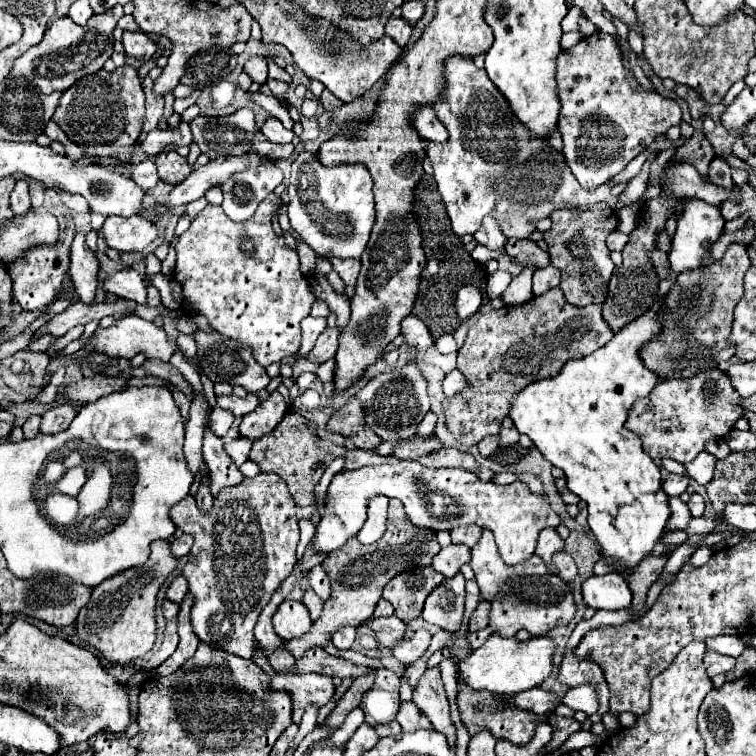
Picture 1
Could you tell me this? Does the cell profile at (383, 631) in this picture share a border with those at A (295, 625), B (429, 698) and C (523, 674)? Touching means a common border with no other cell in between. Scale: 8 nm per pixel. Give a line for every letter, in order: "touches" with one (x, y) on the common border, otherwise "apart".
A: apart
B: apart
C: apart

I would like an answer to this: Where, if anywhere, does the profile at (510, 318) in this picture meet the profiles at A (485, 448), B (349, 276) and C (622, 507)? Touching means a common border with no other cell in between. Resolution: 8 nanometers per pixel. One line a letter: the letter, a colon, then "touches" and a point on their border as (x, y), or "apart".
A: touches (485, 437)
B: apart
C: touches (558, 372)

